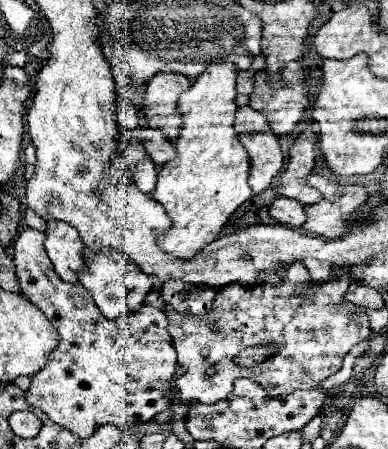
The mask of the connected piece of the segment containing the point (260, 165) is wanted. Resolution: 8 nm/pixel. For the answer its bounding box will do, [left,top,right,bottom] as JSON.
[238,132,284,194]

